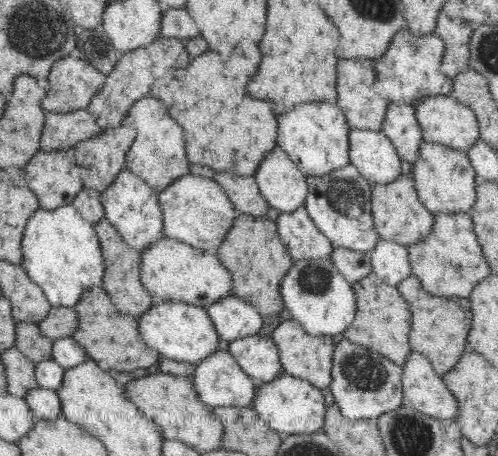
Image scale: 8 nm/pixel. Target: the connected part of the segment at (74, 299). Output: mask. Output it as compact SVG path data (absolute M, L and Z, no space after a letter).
M73 204L46 210L36 208L24 224L19 242L19 263L46 295L52 307L74 308L84 290L102 286L103 258L94 225L90 224Z

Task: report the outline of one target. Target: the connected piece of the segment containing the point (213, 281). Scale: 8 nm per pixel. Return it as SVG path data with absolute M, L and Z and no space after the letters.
M163 236L139 254L139 277L154 300L170 300L206 307L208 303L231 294L231 276L215 252Z

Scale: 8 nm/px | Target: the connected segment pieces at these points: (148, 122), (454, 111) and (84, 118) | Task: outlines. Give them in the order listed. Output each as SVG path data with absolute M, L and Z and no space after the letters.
M151 95L142 96L131 104L122 124L135 128L135 138L127 148L125 168L144 179L159 193L182 175L190 174L190 161L183 144L183 128L170 116L167 106Z
M422 95L414 104L422 138L426 142L442 143L444 146L467 152L467 148L480 138L478 121L470 107L450 95Z
M86 109L66 111L60 114L56 111L46 111L43 120L42 134L39 135L40 148L44 150L64 150L74 148L74 144L83 139L98 135L104 129L96 122L96 117Z

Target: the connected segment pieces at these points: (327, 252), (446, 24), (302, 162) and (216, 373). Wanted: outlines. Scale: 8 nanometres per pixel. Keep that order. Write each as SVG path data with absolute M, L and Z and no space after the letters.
M304 205L294 211L273 213L272 218L278 237L295 261L331 258L332 242L314 225Z
M440 12L438 26L434 32L444 40L444 54L442 66L440 66L443 74L454 78L462 70L468 69L468 42L472 32L470 25L460 18L450 18L446 16L446 12Z
M310 100L310 104L298 104L296 110L278 116L275 140L277 146L286 152L300 172L317 177L351 164L347 140L350 130L348 121L336 102L328 104L328 102Z
M229 350L212 351L210 355L196 363L192 381L199 400L211 409L251 407L252 400L255 398L256 381L241 369Z

